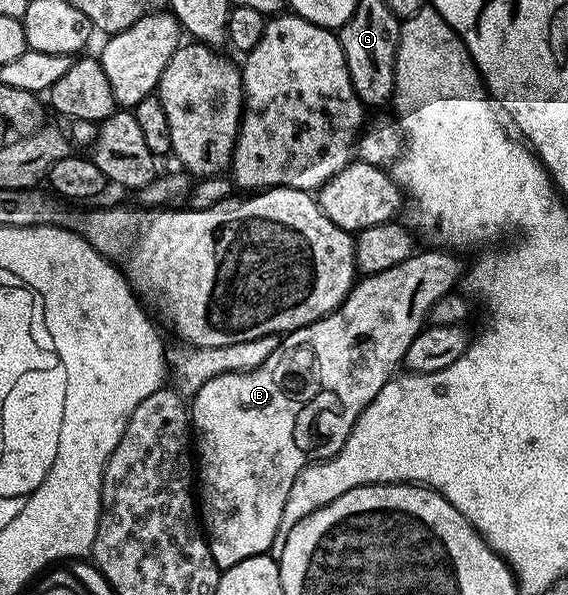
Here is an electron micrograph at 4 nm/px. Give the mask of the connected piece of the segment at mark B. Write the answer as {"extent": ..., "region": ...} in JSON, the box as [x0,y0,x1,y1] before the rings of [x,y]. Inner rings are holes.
{"extent":[189,249,465,568],"region":[[[443,249],[444,251],[422,250],[410,254],[405,260],[401,260],[401,264],[397,264],[385,272],[360,277],[351,287],[346,300],[334,312],[326,314],[324,318],[313,324],[305,324],[301,328],[292,330],[289,334],[282,335],[275,350],[260,366],[252,370],[213,376],[205,384],[201,384],[201,388],[190,399],[189,413],[191,425],[195,429],[193,446],[197,451],[197,502],[201,507],[202,517],[205,519],[205,533],[211,555],[221,568],[241,564],[241,560],[249,560],[249,556],[266,554],[271,550],[273,536],[277,536],[277,528],[281,524],[281,512],[285,512],[285,499],[289,497],[289,488],[293,488],[293,480],[297,480],[299,473],[311,463],[323,462],[327,458],[332,458],[343,447],[345,440],[349,440],[349,432],[361,416],[363,409],[374,400],[377,392],[381,392],[381,388],[385,388],[385,384],[390,378],[396,377],[409,344],[413,344],[413,340],[423,331],[425,323],[430,319],[433,304],[437,304],[437,300],[441,300],[441,296],[452,293],[458,287],[455,286],[458,282],[460,285],[465,274],[465,266],[459,263],[459,258],[455,255],[458,253],[448,252],[446,249]]]}

